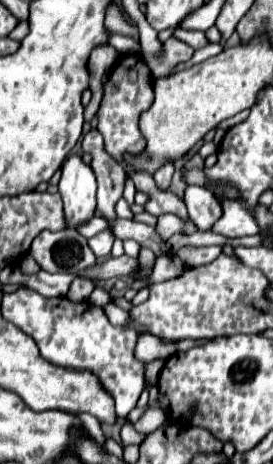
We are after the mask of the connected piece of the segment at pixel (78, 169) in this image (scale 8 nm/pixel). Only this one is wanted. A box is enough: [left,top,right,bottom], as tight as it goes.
[58,155,96,229]

